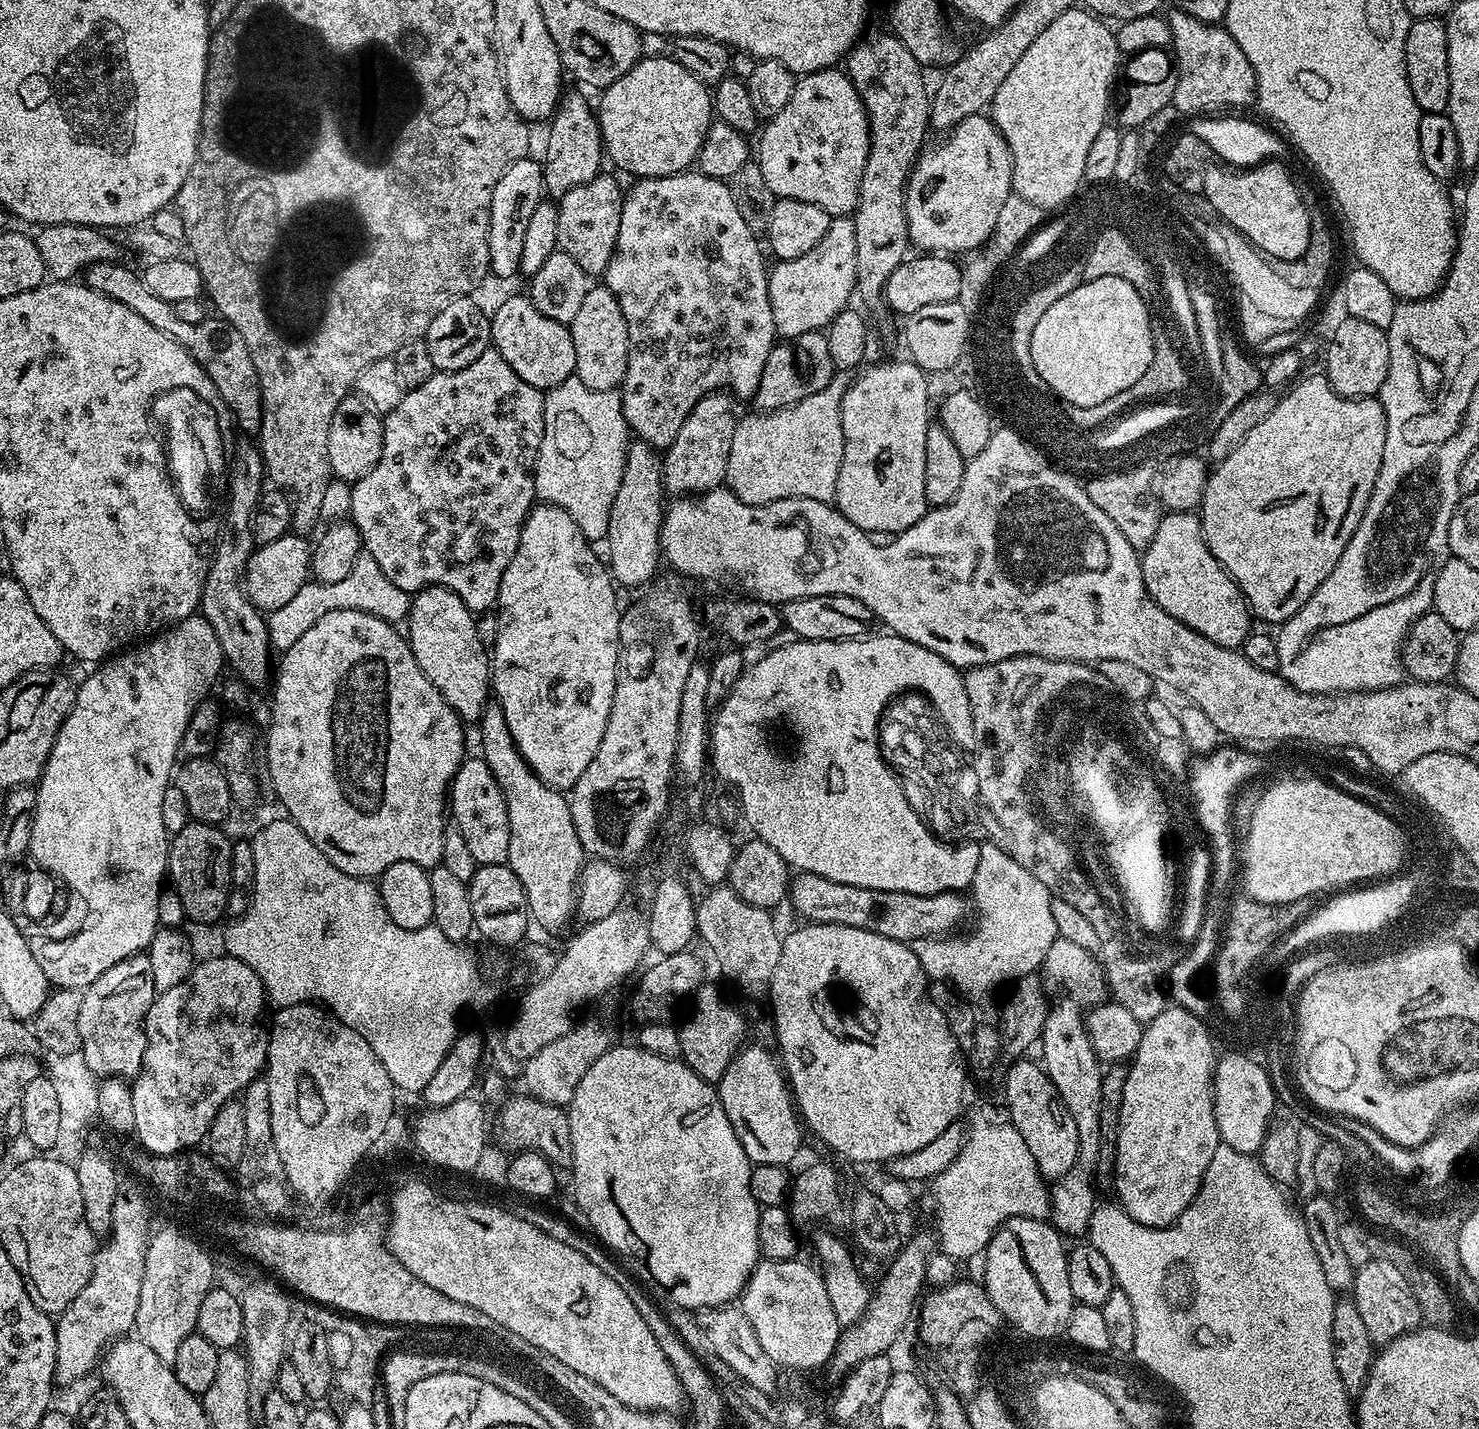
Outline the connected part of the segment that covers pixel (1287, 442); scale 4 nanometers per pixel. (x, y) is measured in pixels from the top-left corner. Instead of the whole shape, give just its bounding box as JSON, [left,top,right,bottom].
[1198,375,1386,626]

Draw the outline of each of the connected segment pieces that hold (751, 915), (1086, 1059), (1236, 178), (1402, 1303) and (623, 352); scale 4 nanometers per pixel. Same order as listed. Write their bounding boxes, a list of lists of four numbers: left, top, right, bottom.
[[696,886,783,1052],[1038,936,1110,1237],[1206,162,1310,256],[1350,1259,1422,1345],[570,286,628,392]]

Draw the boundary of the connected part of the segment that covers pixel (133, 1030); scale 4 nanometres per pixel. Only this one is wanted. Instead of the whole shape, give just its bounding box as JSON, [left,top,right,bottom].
[78,954,157,1076]

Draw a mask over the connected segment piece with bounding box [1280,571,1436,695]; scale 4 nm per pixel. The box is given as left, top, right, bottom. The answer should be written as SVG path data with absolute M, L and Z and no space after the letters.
M1429 571L1419 580L1419 586L1407 596L1375 607L1351 622L1322 629L1311 637L1297 656L1281 665L1280 674L1296 689L1316 695L1396 687L1404 678L1405 634L1414 621L1433 609L1435 581L1435 573Z

